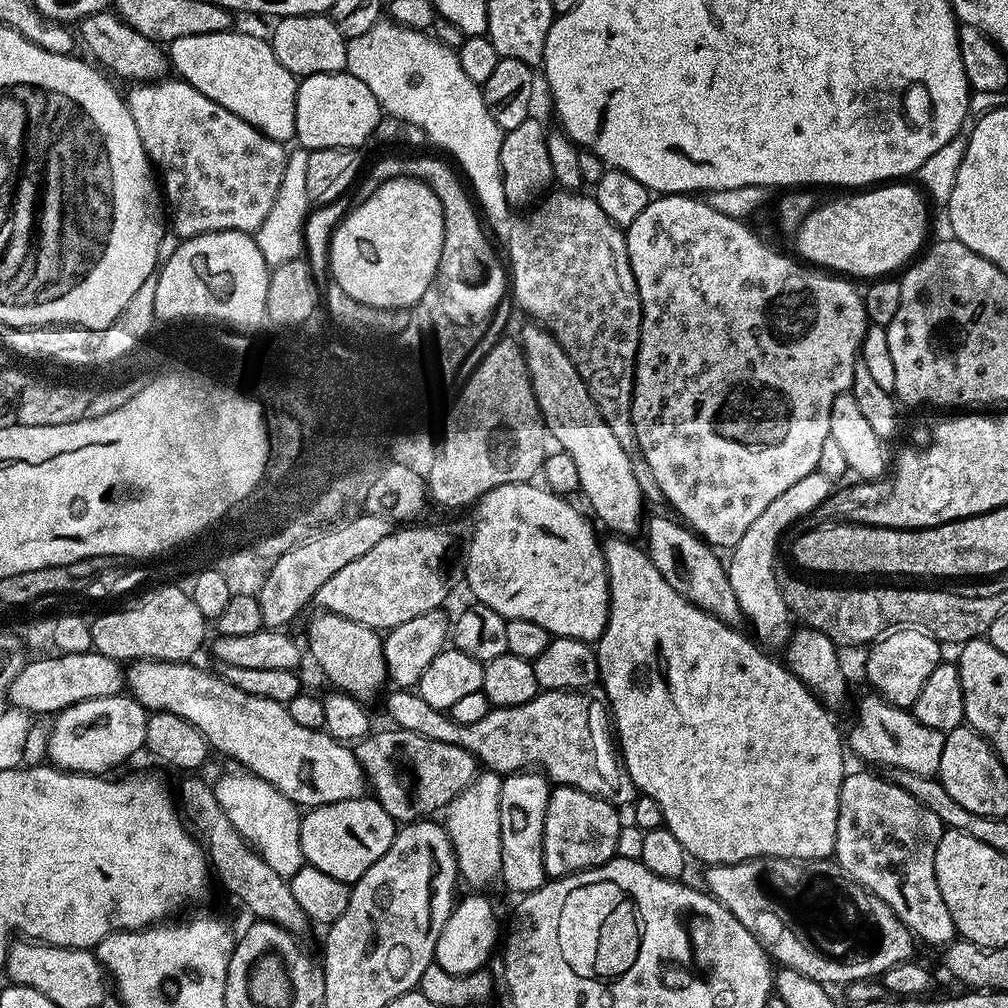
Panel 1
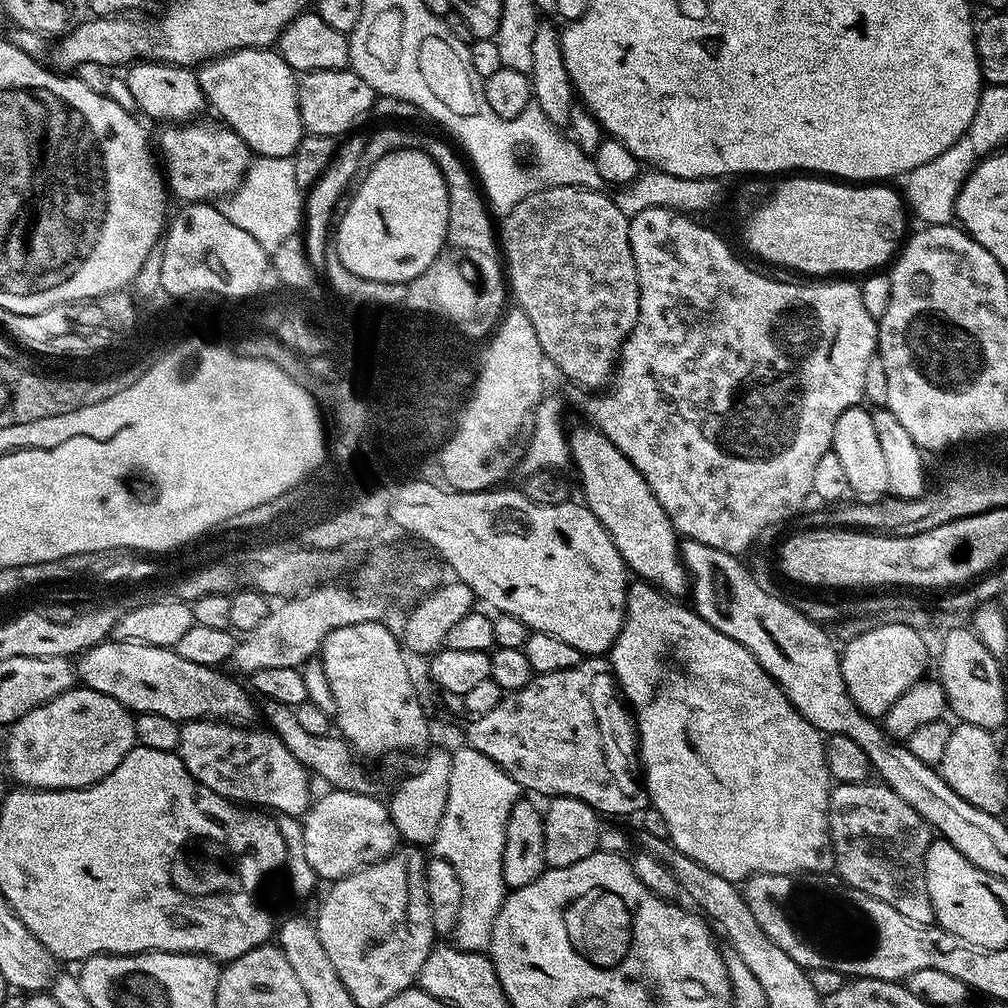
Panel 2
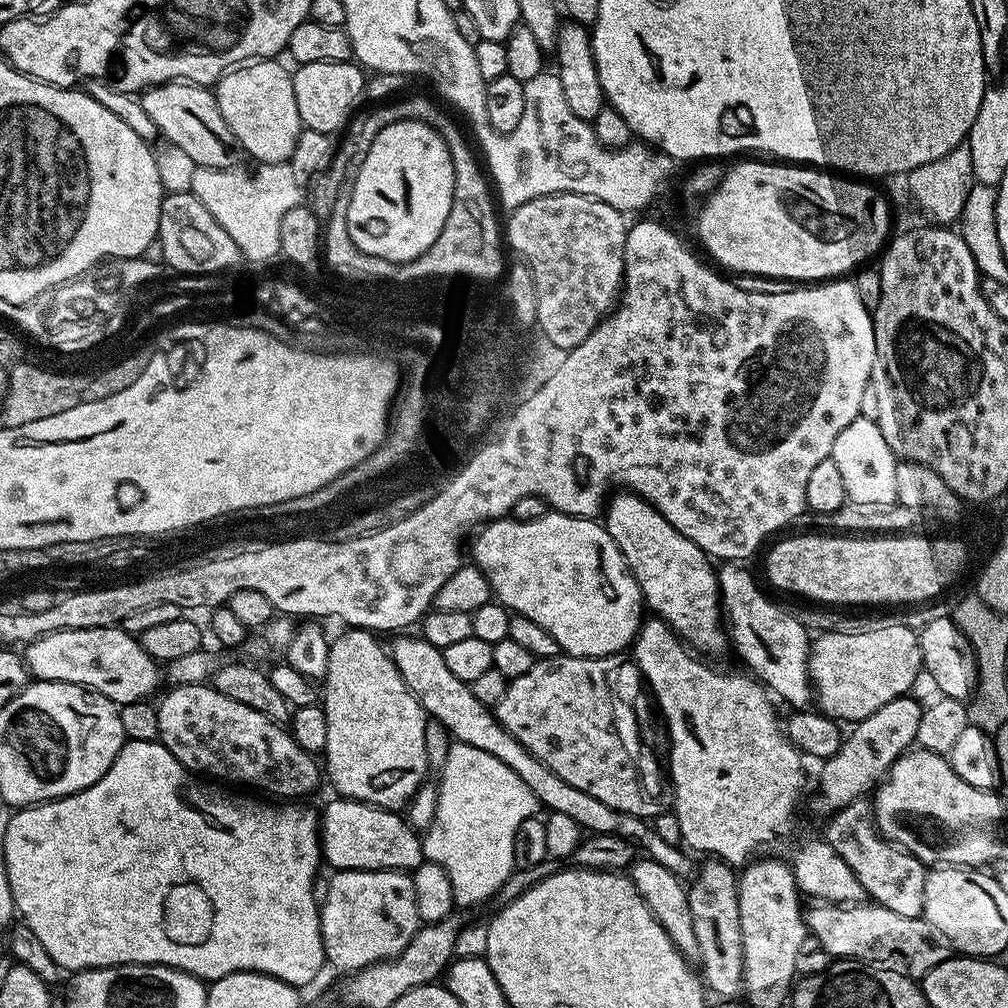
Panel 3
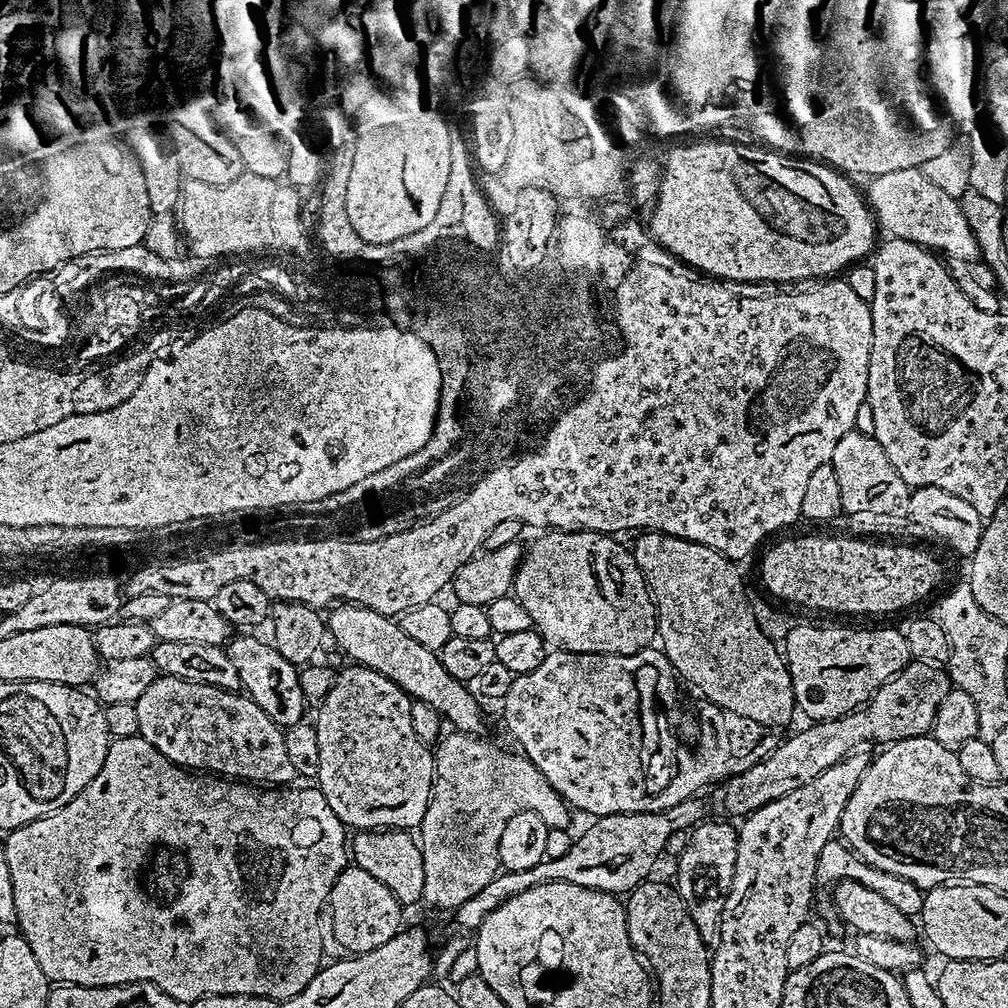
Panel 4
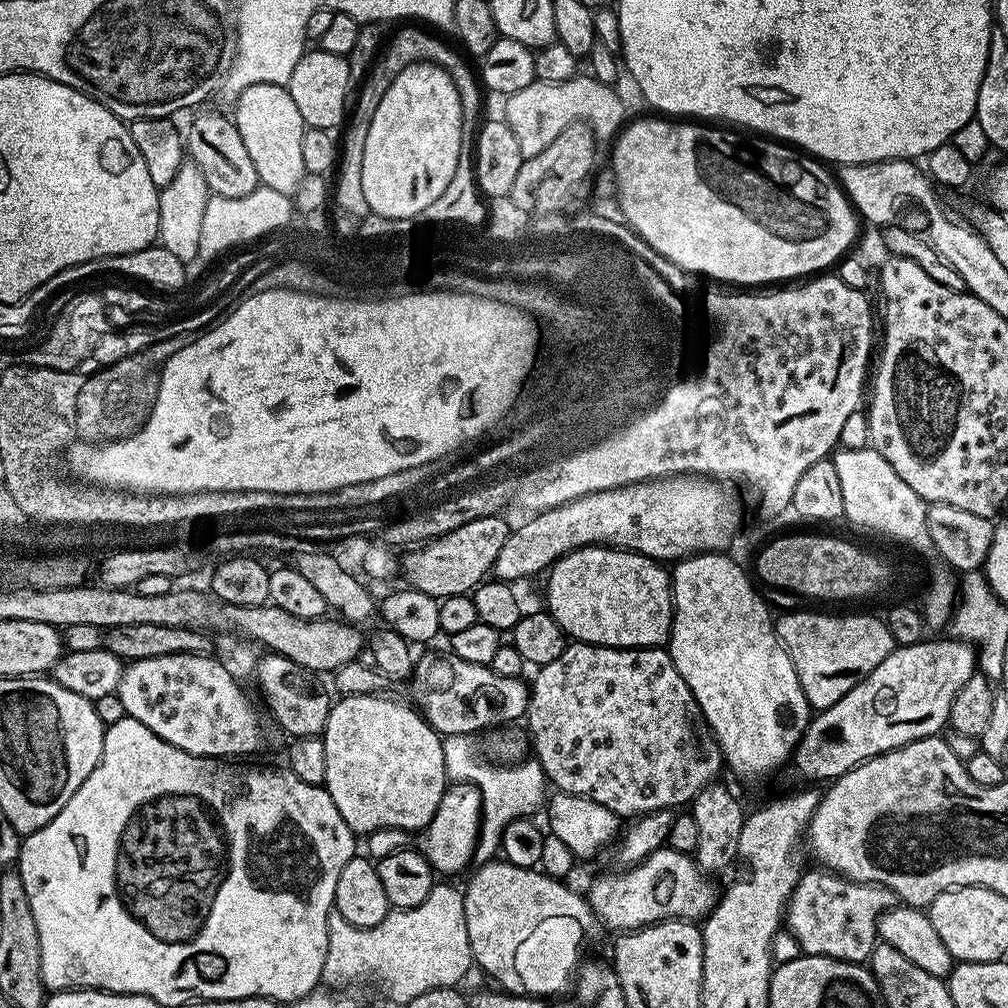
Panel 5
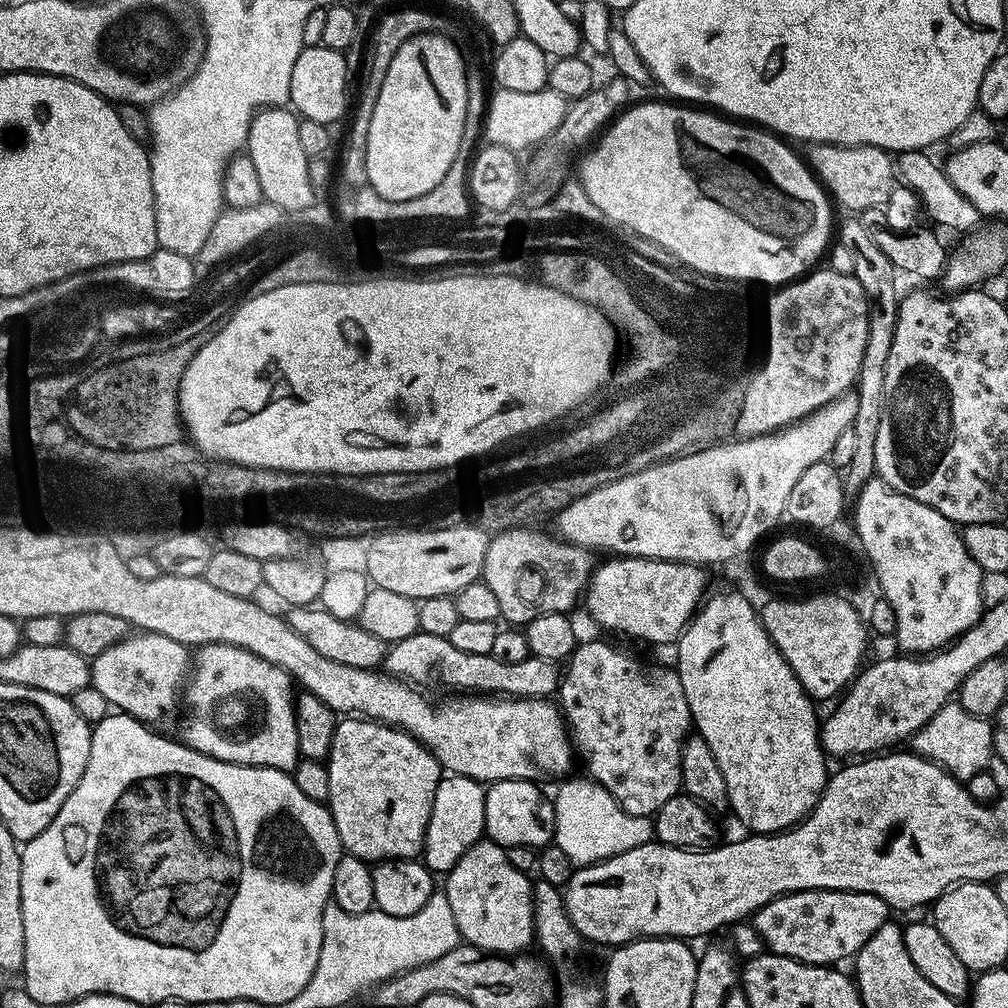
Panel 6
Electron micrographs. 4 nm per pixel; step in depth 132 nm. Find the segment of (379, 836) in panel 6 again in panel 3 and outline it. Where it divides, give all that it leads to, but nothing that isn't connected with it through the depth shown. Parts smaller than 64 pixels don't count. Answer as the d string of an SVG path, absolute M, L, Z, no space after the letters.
M344 630L340 637L333 639L328 645L330 662L322 681L322 707L326 714L326 746L322 753L326 765L326 780L337 788L339 795L346 800L357 800L363 804L373 804L379 808L400 810L405 807L421 787L426 784L424 775L430 772L425 749L425 731L428 724L423 706L416 700L415 694L407 688L406 682L399 673L398 666L392 660L389 649L379 644L377 637L367 630Z

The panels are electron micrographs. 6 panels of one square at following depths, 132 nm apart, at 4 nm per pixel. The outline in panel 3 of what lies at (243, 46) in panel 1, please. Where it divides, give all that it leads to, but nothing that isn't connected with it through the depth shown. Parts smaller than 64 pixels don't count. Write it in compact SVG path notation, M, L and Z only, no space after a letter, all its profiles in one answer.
M248 62L242 70L224 73L215 89L218 110L222 110L222 118L226 118L226 126L234 130L238 142L245 153L252 152L252 160L256 162L286 162L292 157L292 144L298 142L298 134L302 130L298 102L292 97L292 72L286 70L280 62Z

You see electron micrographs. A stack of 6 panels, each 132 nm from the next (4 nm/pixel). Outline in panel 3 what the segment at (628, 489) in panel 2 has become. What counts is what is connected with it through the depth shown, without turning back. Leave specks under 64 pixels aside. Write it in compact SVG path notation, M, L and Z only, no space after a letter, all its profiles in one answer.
M627 490L617 491L607 501L602 523L638 582L645 605L651 611L653 608L656 611L653 613L665 620L685 645L705 654L718 651L724 640L726 644L718 572L701 548L694 546L690 538L678 534L678 530L656 512L653 504Z

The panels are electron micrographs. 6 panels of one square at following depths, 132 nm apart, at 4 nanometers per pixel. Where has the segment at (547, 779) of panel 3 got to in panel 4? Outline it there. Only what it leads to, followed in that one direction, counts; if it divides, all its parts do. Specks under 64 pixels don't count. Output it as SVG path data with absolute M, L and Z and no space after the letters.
M342 602L333 607L332 616L328 618L328 630L332 634L337 644L351 656L351 661L372 668L376 672L391 678L393 682L400 686L404 692L408 693L411 699L432 705L442 716L445 716L447 723L455 731L466 732L472 735L483 735L486 730L486 720L482 712L483 705L476 696L470 694L467 685L454 677L442 666L440 657L437 653L431 652L426 646L421 645L410 634L406 634L399 623L393 618L381 614L370 607L353 602Z

